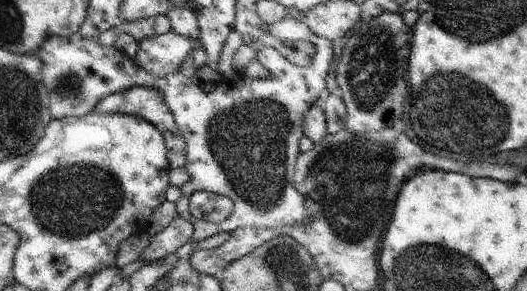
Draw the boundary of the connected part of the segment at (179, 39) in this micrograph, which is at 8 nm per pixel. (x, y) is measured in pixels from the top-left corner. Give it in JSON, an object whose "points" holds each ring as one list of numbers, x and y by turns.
{"points":[[169,31,164,35,143,39,132,59,139,68,161,77,176,73,185,57,197,46,202,46,199,40,194,41]]}

